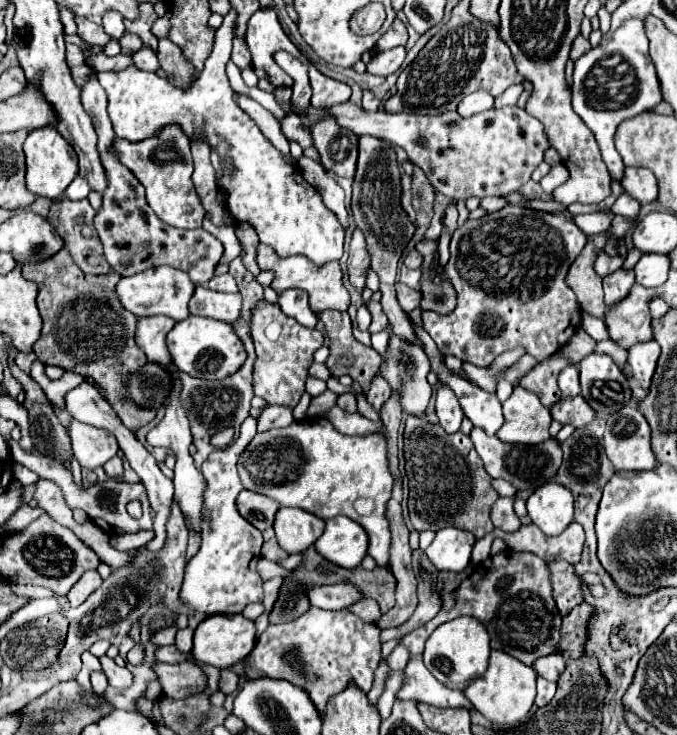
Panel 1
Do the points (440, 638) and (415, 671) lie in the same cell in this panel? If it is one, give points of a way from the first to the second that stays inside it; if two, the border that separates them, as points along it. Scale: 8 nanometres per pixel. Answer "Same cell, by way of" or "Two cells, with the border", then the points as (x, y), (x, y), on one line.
Two cells, with the border (422, 654), (424, 664), (426, 664), (427, 669), (431, 671), (437, 681), (451, 689), (460, 689), (465, 692)

